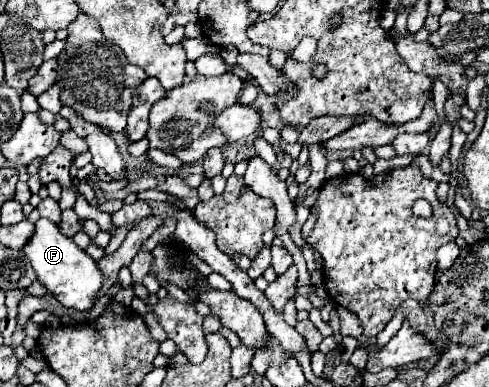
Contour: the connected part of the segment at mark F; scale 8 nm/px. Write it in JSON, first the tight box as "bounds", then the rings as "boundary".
{"bounds":[22,218,102,310],"boundary":[[[40,218],[36,222],[36,230],[32,238],[22,248],[26,260],[32,264],[32,270],[38,276],[38,282],[46,286],[48,294],[52,294],[62,306],[74,310],[88,310],[96,302],[96,294],[102,286],[102,274],[92,258],[80,250],[72,238],[60,234],[58,226],[48,218]]]}

